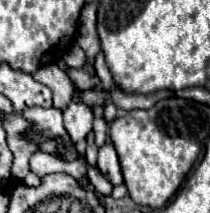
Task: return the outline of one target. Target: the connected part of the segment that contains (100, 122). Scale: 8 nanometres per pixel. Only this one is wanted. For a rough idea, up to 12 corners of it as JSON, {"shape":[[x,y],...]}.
{"shape":[[104,117],[94,119],[94,135],[98,147],[106,141],[108,129]]}

